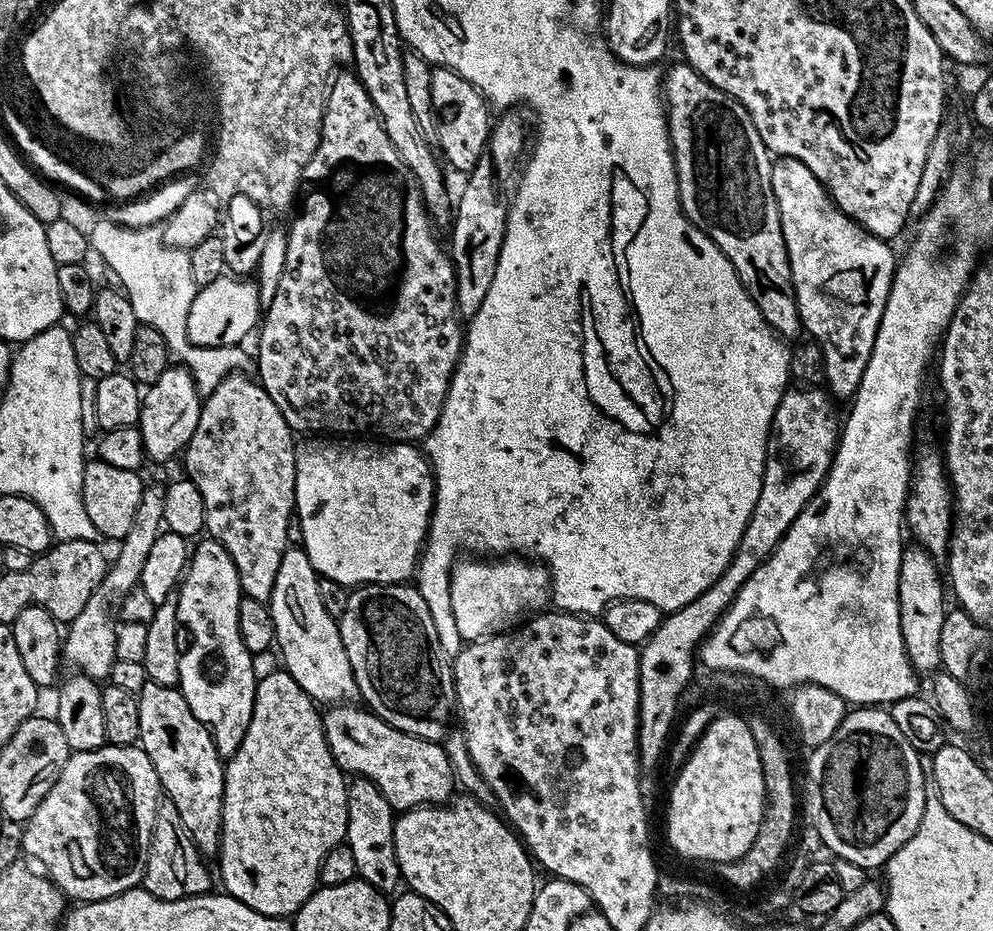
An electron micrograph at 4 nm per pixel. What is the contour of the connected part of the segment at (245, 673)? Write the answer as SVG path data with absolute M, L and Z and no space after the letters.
M204 538L200 542L197 548L195 546L191 549L187 569L178 584L178 595L175 597L179 623L186 629L187 635L188 632L192 635L192 645L189 648L187 645L180 653L178 687L186 698L186 706L194 710L194 718L198 718L198 722L205 724L212 733L212 741L220 757L230 758L238 750L238 746L242 746L242 738L250 726L257 678L252 669L253 653L242 646L242 634L238 632L238 606L242 595L238 570L230 554L226 554L217 540Z

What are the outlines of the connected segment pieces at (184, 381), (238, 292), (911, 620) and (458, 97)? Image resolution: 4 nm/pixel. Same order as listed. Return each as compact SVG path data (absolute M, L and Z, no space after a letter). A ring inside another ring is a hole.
M169 366L160 378L147 385L140 402L139 430L144 443L144 454L149 461L179 457L188 447L190 438L198 426L202 407L202 395L187 368Z
M225 274L218 282L199 289L190 306L186 332L189 340L198 347L224 347L231 344L243 345L247 336L257 331L262 320L257 285L248 278L237 278Z
M919 546L905 547L900 563L900 573L898 574L898 614L900 615L900 625L902 626L902 638L906 646L908 661L916 669L917 673L935 673L941 667L939 646L941 645L941 633L943 620L946 613L944 606L944 592L946 596L946 584L942 579L942 572L936 569L937 561L926 549Z
M433 67L430 74L430 102L432 103L432 115L436 117L436 131L434 133L438 152L446 161L449 169L457 168L461 174L467 174L474 170L478 158L488 146L490 135L490 105L484 95L479 92L462 74L458 74L449 68Z

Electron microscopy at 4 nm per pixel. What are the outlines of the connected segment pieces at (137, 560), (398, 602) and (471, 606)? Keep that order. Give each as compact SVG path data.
M149 483L144 489L138 510L134 510L134 522L130 525L130 530L124 535L123 540L119 541L116 552L116 560L111 561L110 567L106 575L102 578L102 582L98 586L98 590L94 590L94 594L90 594L90 602L86 602L86 607L82 609L82 614L78 614L78 618L74 618L67 625L66 635L62 640L62 656L65 661L68 660L73 664L77 673L90 677L91 680L104 682L112 675L112 667L116 661L116 630L118 627L117 609L125 597L129 596L133 588L137 587L140 582L142 568L149 557L150 550L153 549L154 542L159 538L164 528L164 515L166 514L166 494L164 493L165 485Z
M408 582L353 587L348 594L346 610L338 618L338 623L342 646L346 650L346 658L350 658L356 679L356 691L368 711L407 736L443 741L452 720L454 724L454 713L457 711L456 679L452 676L450 658L440 645L438 630L434 630L434 618L430 618L426 598L422 598L419 588Z
M480 558L464 559L453 567L452 578L448 581L456 635L461 641L471 642L511 632L549 607L552 578L543 563L528 558L488 558L485 564Z

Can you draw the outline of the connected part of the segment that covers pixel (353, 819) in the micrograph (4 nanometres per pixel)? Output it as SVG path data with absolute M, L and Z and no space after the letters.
M356 778L349 783L346 842L354 853L356 874L359 879L385 894L395 893L402 884L398 858L394 850L396 818L397 813L390 806L390 802L386 802L382 790L378 790L378 786L374 786L374 782Z

